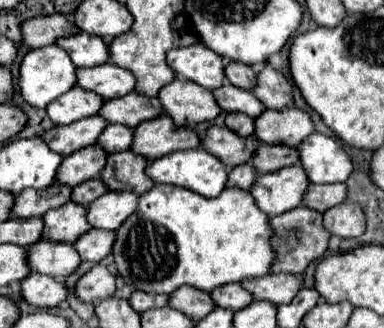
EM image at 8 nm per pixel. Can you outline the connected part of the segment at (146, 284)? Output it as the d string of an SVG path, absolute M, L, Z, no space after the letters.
M155 185L151 191L139 197L137 213L117 229L117 239L113 247L113 269L127 285L133 285L139 291L147 293L173 293L181 285L193 285L201 291L213 291L215 287L261 277L271 271L275 249L271 247L273 229L269 215L265 215L253 195L243 189L225 189L219 197L207 199L199 193L193 193L177 185Z

